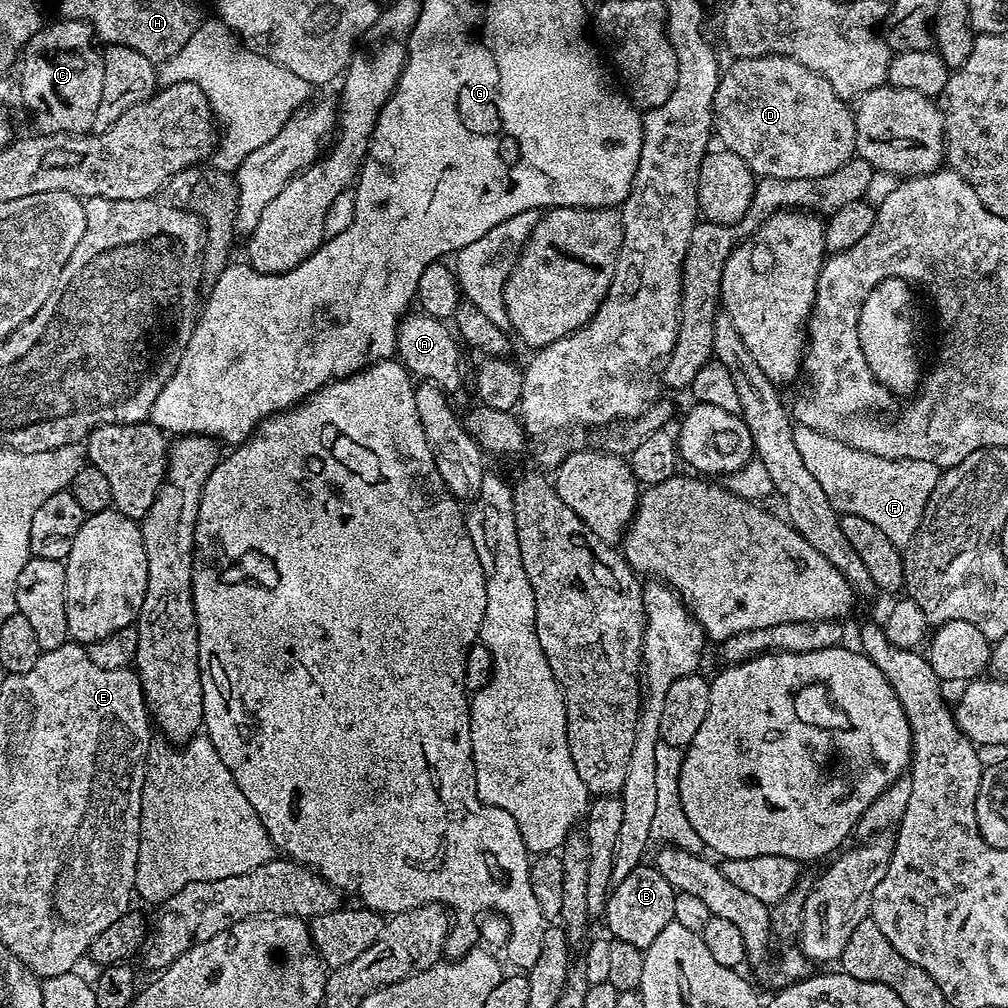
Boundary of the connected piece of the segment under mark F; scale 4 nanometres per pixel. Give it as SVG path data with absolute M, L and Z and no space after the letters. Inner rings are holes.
M804 425L795 427L795 445L803 464L818 482L821 495L830 501L837 513L864 518L877 526L897 547L908 546L937 488L942 475L940 469L925 460L888 460L859 451Z

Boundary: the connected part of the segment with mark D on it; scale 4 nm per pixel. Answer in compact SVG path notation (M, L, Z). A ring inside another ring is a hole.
M746 56L736 58L731 61L733 64L723 69L720 77L720 84L716 87L714 102L712 103L712 127L714 129L715 139L722 145L726 151L732 151L746 162L756 178L769 176L770 178L818 178L838 170L846 161L856 156L856 135L854 134L854 120L852 118L853 109L838 94L834 94L834 88L826 78L822 78L814 70L802 66L802 62L794 62L785 56Z

